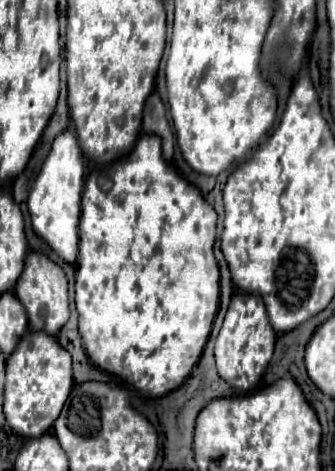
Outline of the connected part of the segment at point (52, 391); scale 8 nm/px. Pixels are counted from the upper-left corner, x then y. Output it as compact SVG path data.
M27 330L11 352L11 356L7 358L3 394L3 410L7 424L21 436L37 438L39 434L45 434L47 430L51 430L55 418L61 414L71 386L71 354L57 342L55 336L49 336L43 330Z

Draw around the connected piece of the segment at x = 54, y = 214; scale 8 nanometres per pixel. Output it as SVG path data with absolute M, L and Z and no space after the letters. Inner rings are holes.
M63 130L51 144L51 150L35 178L35 184L29 194L29 214L37 236L47 240L47 244L67 262L75 262L77 258L77 226L81 214L81 194L85 184L85 164L83 152L77 142L77 134L73 130Z

